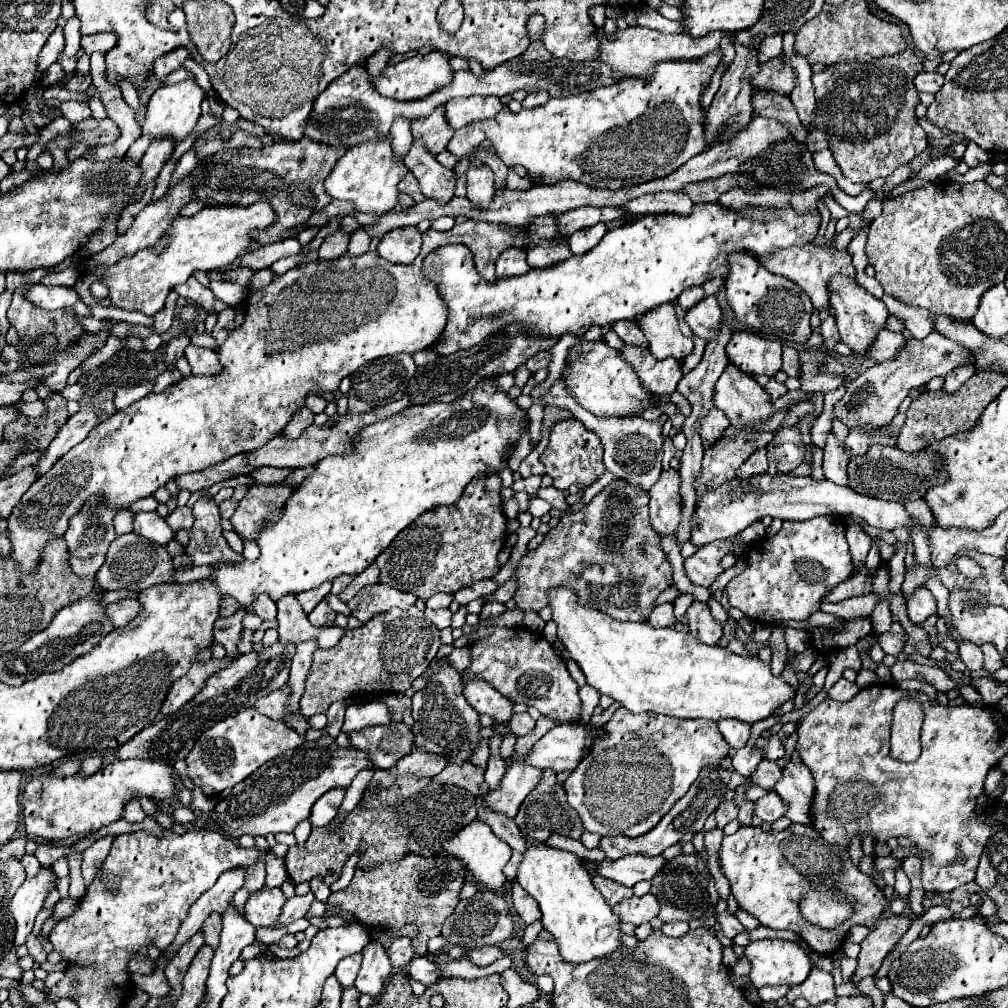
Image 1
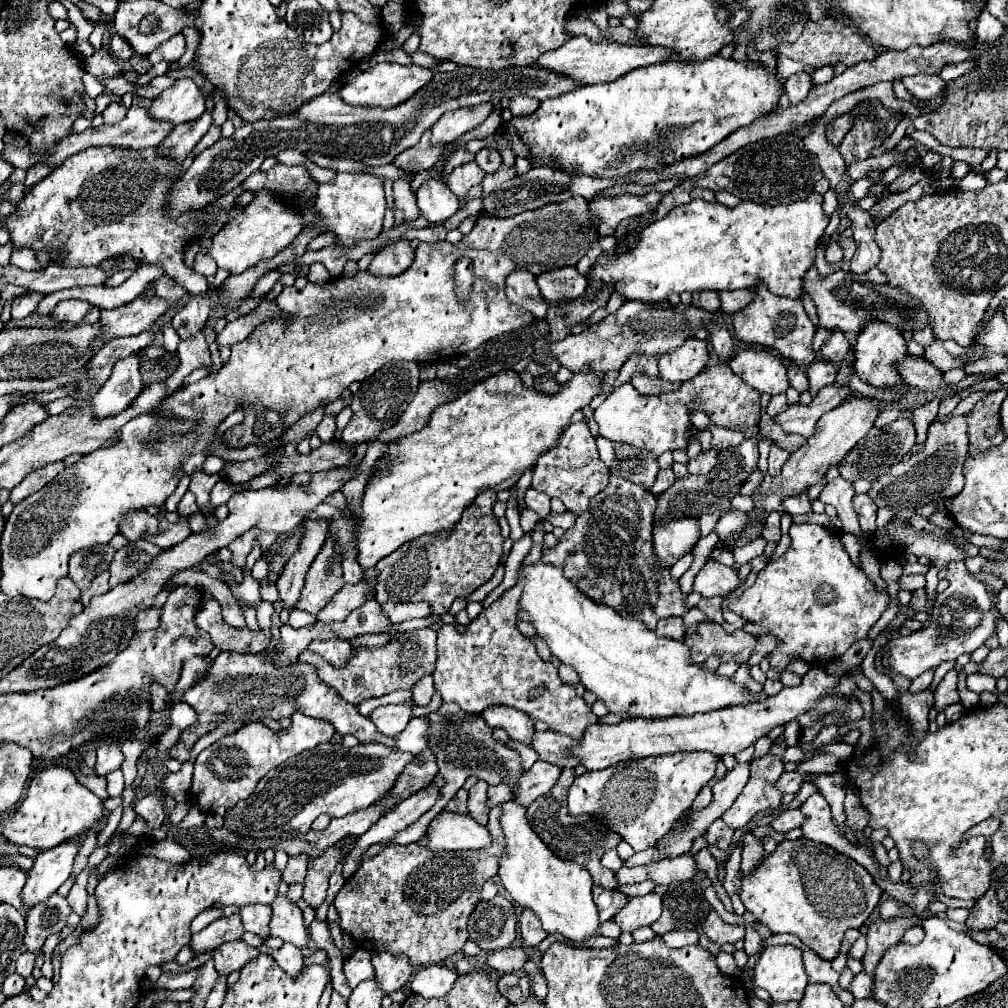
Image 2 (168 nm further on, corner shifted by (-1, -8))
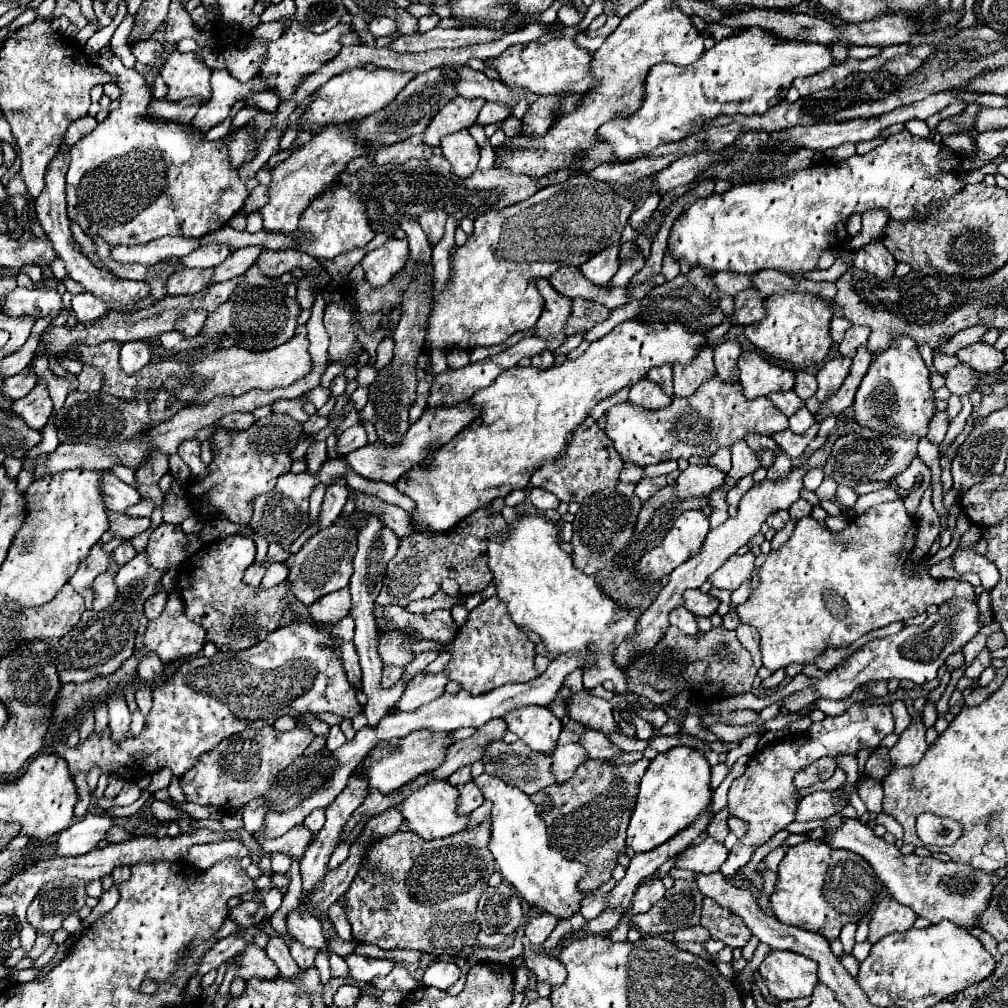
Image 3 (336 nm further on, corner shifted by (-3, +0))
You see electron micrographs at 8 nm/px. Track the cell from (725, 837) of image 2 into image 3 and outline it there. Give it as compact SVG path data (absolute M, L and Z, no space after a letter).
M724 807L722 811L718 811L716 815L714 815L714 819L710 821L710 825L708 825L708 835L712 835L714 839L718 839L718 841L724 841L726 839L726 835L728 835L728 825L726 825L726 819L728 819L728 809Z

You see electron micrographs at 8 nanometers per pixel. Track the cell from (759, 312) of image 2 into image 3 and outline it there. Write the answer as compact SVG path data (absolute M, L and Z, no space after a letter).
M786 293L786 295L768 297L766 309L768 315L758 323L748 325L744 331L756 349L768 353L778 361L786 361L794 367L804 367L804 369L818 367L826 359L832 347L832 337L830 337L832 309L824 299L816 295Z

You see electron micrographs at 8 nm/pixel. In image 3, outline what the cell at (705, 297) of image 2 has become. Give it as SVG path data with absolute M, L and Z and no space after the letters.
M714 273L714 281L718 287L718 293L728 293L736 295L748 287L752 287L752 277L754 275L740 275L740 273Z

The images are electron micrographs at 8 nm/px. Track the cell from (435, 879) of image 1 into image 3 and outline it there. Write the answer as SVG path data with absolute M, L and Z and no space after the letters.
M490 821L474 829L464 829L454 837L442 837L432 841L424 841L408 829L384 837L368 853L368 867L372 867L376 875L372 875L366 867L360 869L344 895L348 901L346 915L352 925L352 937L360 943L378 945L380 949L412 949L430 953L434 957L454 957L468 947L476 947L476 937L480 931L476 921L476 903L488 889L488 879L494 873L494 857L488 849L488 835Z

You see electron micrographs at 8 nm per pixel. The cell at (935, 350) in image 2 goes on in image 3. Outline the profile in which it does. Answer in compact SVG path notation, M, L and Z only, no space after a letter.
M972 343L964 349L960 349L956 357L962 363L968 363L970 367L984 371L988 375L992 375L1006 363L1006 357L1002 351L996 351L992 345L984 345L984 343Z

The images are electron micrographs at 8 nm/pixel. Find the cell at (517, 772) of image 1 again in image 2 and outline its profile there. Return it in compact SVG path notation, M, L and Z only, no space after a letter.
M536 761L518 781L516 791L514 791L514 801L520 803L522 807L528 807L534 799L538 799L540 795L548 793L554 783L558 781L560 775L560 767L550 765L546 761Z

